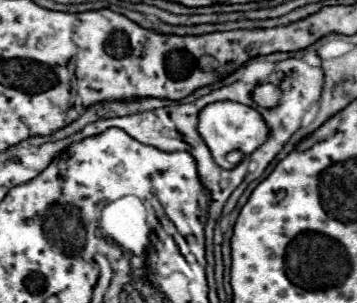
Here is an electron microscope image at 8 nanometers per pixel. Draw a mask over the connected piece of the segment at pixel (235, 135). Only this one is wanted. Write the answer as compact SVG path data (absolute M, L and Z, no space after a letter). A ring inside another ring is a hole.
M218 101L218 103L206 105L200 111L200 135L206 141L214 157L214 163L224 169L232 169L232 163L226 161L226 155L230 151L240 151L244 157L248 157L254 149L258 149L266 141L268 127L256 109L234 101Z

